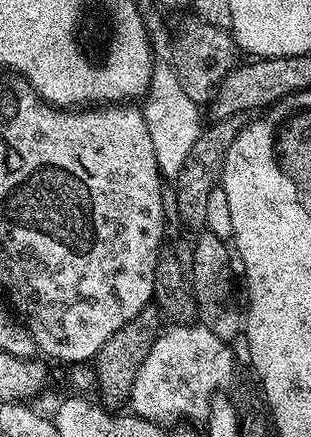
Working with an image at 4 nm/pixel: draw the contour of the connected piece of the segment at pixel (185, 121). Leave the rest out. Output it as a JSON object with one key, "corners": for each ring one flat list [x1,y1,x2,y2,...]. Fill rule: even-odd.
{"corners":[[154,64,149,91,143,101,143,112,162,178,176,179,183,171,183,163,187,163,187,155,191,155,191,147,195,147,195,139,199,139,203,128,201,113,197,109,200,109,198,102,192,101,187,91,183,91,172,64]]}

